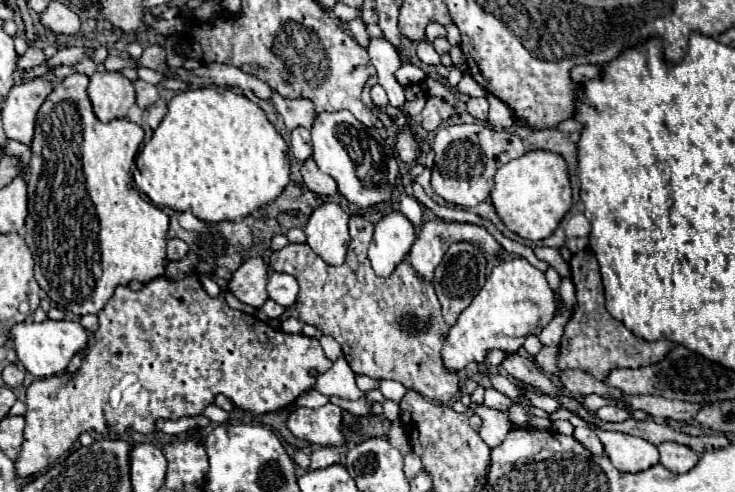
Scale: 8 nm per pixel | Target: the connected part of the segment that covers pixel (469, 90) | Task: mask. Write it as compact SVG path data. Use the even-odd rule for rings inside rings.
M464 74L464 78L458 84L458 90L468 96L486 96L486 90L470 74Z

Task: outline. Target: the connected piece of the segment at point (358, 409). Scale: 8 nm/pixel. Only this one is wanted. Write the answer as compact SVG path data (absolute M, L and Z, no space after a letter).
M330 398L332 404L338 404L340 408L356 414L356 416L368 416L370 414L370 402L366 398L360 398L358 402L352 400L342 400L342 398Z

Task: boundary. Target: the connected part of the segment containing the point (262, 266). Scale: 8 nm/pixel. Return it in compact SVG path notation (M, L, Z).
M248 258L230 280L230 292L244 304L260 308L268 300L268 276L270 268L264 258Z

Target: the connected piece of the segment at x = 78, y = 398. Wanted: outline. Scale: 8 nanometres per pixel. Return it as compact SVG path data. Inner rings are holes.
M194 274L180 280L158 276L146 282L138 292L118 286L108 304L98 312L98 330L94 332L82 366L72 376L64 372L34 380L28 386L24 444L16 462L16 472L18 476L44 474L62 454L72 448L78 436L88 430L94 430L104 438L122 434L126 430L154 434L156 420L200 416L218 394L224 394L234 406L254 414L282 410L300 394L314 388L316 374L326 372L330 366L332 362L324 356L324 350L316 338L276 330L256 316L230 308L222 294L210 298L200 284L200 278Z

